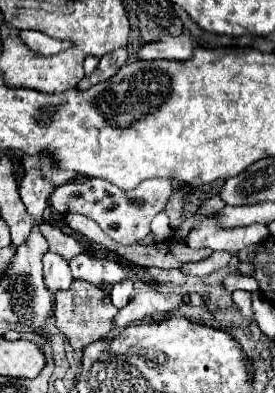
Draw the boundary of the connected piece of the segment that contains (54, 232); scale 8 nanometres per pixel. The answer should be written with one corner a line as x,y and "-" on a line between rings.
37,224
37,226
39,226
39,232
45,236
45,240
49,244
49,252
55,252
55,254
63,256
65,260
71,260
73,256
85,252
83,246
71,234
65,234
51,224

